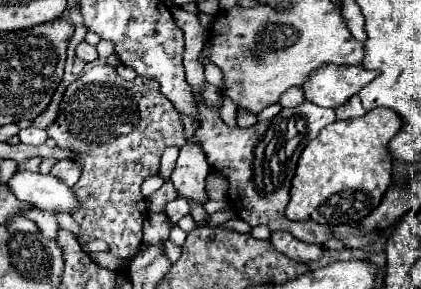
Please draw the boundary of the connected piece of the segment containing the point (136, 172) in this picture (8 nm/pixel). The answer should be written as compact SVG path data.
M95 65L65 89L57 119L47 127L47 133L51 139L55 139L57 147L77 153L71 161L81 167L81 177L73 185L73 193L79 201L73 211L73 219L79 225L77 243L85 245L89 241L101 239L107 243L109 253L117 255L123 261L131 261L143 245L143 221L147 217L141 183L159 171L159 159L165 147L181 147L185 141L175 105L171 105L171 101L167 101L167 97L159 93L157 81L151 81L147 77L125 81L111 65Z

